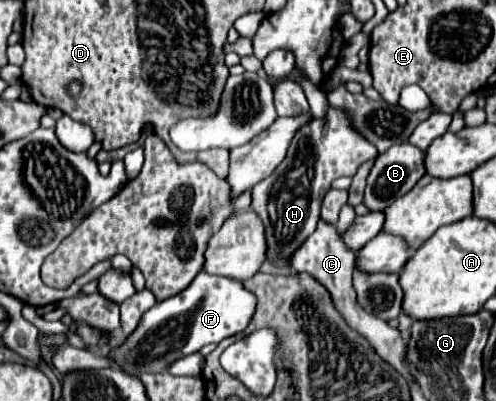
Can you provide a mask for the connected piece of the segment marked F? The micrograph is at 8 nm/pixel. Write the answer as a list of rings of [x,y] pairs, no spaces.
[[[200,271],[184,291],[148,309],[136,331],[128,335],[120,347],[112,349],[108,357],[132,377],[140,377],[142,373],[166,373],[174,361],[200,351],[208,343],[220,343],[222,339],[244,331],[254,307],[256,297],[246,291],[242,283]]]

